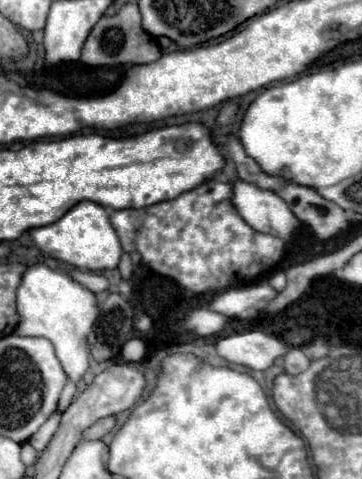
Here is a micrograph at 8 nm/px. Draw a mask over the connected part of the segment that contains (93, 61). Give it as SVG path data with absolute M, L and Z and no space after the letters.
M125 4L117 14L103 16L91 30L81 62L87 66L115 66L115 64L151 64L161 58L161 46L155 38L151 38L141 28L141 16L137 12L137 4Z

